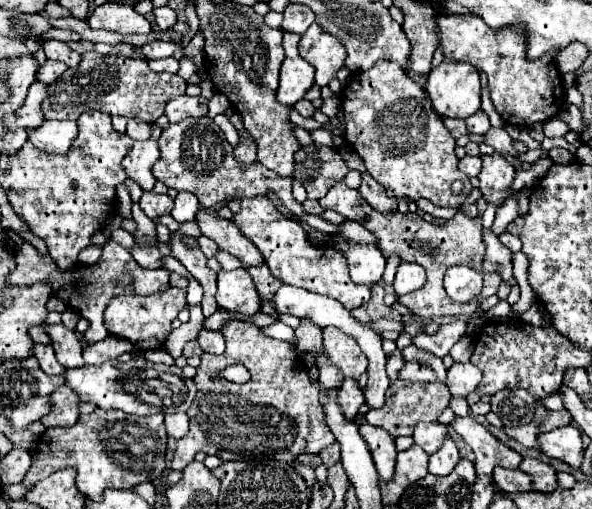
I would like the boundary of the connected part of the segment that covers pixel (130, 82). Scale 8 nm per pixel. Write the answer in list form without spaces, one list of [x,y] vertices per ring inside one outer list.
[[[86,51],[82,61],[74,69],[66,69],[52,85],[48,85],[48,99],[42,101],[44,119],[72,119],[76,121],[84,111],[98,109],[108,115],[140,117],[146,123],[154,123],[162,113],[164,105],[186,91],[186,81],[180,75],[152,73],[148,61],[132,59],[122,55],[100,55]]]

